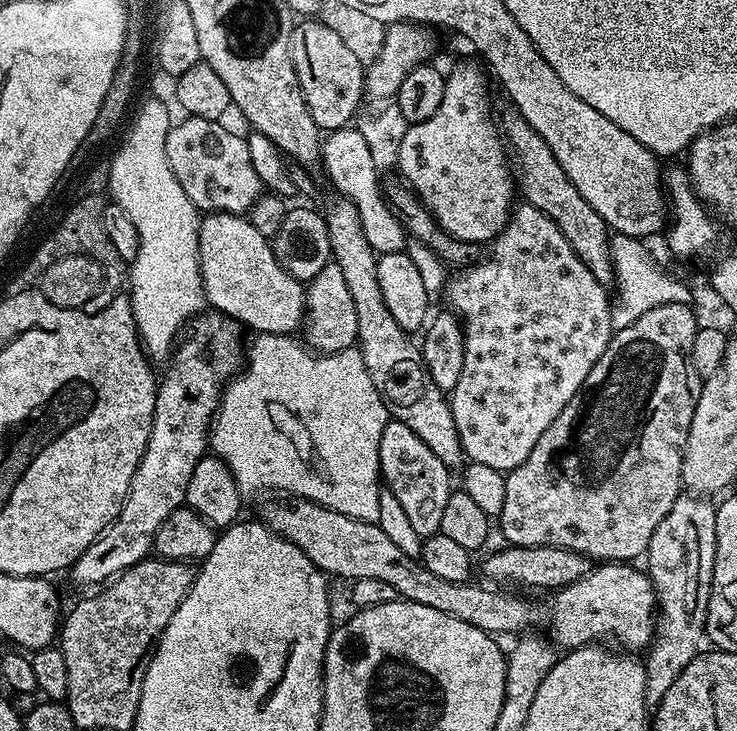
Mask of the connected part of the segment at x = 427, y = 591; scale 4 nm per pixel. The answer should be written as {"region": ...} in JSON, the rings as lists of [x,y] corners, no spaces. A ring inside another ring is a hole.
{"region":[[[269,500],[272,501],[258,513],[259,519],[267,524],[271,532],[277,532],[279,536],[298,546],[298,550],[302,550],[302,554],[306,554],[306,558],[310,558],[310,562],[314,562],[314,566],[329,577],[337,576],[345,582],[379,578],[394,586],[397,597],[418,602],[422,606],[434,606],[434,610],[442,610],[450,614],[450,618],[462,618],[462,622],[470,622],[470,626],[478,626],[478,630],[483,632],[520,634],[532,620],[532,608],[520,596],[507,596],[504,593],[507,591],[504,590],[491,592],[490,589],[476,584],[477,582],[446,582],[446,578],[430,574],[430,570],[426,570],[426,566],[419,559],[405,554],[397,544],[390,542],[390,537],[382,534],[376,523],[362,522],[358,518],[338,514],[338,510],[330,510],[309,500]]]}

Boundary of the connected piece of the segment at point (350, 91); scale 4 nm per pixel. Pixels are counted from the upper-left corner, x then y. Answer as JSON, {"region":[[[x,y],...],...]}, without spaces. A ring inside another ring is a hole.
{"region":[[[304,18],[292,25],[292,61],[298,74],[298,82],[302,86],[302,94],[306,98],[306,106],[310,110],[310,118],[314,118],[316,125],[328,134],[338,128],[349,127],[354,117],[361,111],[360,99],[365,99],[366,96],[364,91],[366,66],[358,60],[357,55],[323,19]]]}

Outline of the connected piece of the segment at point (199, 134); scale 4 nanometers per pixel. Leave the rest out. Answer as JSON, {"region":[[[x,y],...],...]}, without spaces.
{"region":[[[185,115],[184,120],[177,119],[172,129],[166,134],[166,162],[170,162],[170,170],[174,170],[174,178],[178,178],[178,186],[186,190],[186,198],[194,202],[201,213],[234,212],[247,213],[248,208],[262,194],[262,185],[258,173],[254,170],[254,162],[250,162],[250,150],[247,139],[243,135],[223,128],[220,120],[207,120],[197,116]]]}

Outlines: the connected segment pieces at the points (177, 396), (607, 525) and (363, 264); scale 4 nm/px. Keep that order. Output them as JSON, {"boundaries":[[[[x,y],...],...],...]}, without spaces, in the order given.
{"boundaries":[[[[215,310],[201,312],[180,329],[167,361],[168,373],[162,376],[156,389],[156,409],[150,438],[146,442],[138,470],[130,482],[126,502],[114,523],[72,563],[70,575],[74,583],[100,586],[134,566],[139,560],[149,559],[156,543],[156,531],[162,526],[162,522],[166,522],[166,518],[170,518],[170,514],[174,514],[174,510],[185,503],[186,486],[190,486],[194,466],[198,466],[200,459],[209,451],[210,429],[216,418],[216,409],[220,407],[221,395],[228,381],[246,363],[246,340],[244,344],[240,332],[242,333],[241,325]]],[[[667,304],[654,306],[654,310],[646,310],[642,318],[635,320],[630,326],[617,328],[612,333],[612,340],[606,346],[602,358],[594,362],[590,374],[586,374],[586,382],[570,398],[566,410],[546,426],[542,438],[530,450],[530,458],[522,466],[504,477],[506,482],[506,502],[502,506],[502,514],[498,517],[500,532],[509,545],[517,548],[533,548],[534,546],[558,546],[562,550],[574,550],[587,556],[592,562],[632,562],[635,556],[643,557],[650,546],[650,538],[654,538],[654,530],[658,530],[658,522],[670,514],[676,499],[682,495],[682,462],[686,438],[690,434],[690,422],[694,418],[696,396],[694,388],[688,385],[690,377],[690,349],[694,346],[694,334],[698,327],[693,309],[687,304]]],[[[336,198],[336,201],[329,206],[328,212],[323,213],[326,222],[326,230],[330,230],[330,250],[332,260],[342,269],[342,275],[346,278],[346,286],[350,289],[350,296],[354,298],[354,310],[358,313],[358,351],[362,354],[362,362],[366,362],[366,370],[386,406],[391,419],[402,422],[442,458],[442,462],[449,470],[456,470],[465,463],[466,457],[464,447],[460,445],[458,438],[458,426],[454,426],[454,414],[449,397],[438,386],[434,386],[434,378],[430,378],[430,370],[426,370],[426,362],[420,353],[420,345],[404,329],[394,322],[394,314],[386,306],[382,298],[382,286],[378,286],[378,266],[376,265],[378,255],[371,248],[362,230],[362,223],[359,222],[358,210],[348,199]]]]}

